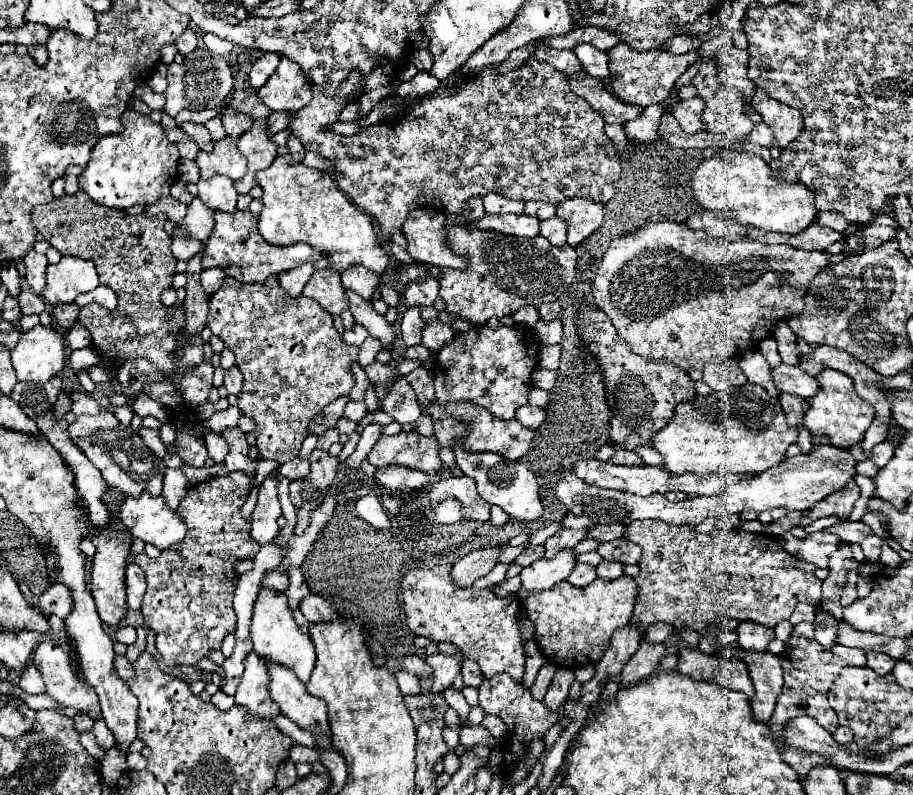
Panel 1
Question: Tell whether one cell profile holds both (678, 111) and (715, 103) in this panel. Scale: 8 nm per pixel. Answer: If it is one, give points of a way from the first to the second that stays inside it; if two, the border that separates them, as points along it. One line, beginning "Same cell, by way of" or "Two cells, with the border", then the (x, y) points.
Two cells, with the border (699, 96), (703, 99), (703, 102), (705, 104), (705, 109), (701, 116), (703, 123)

